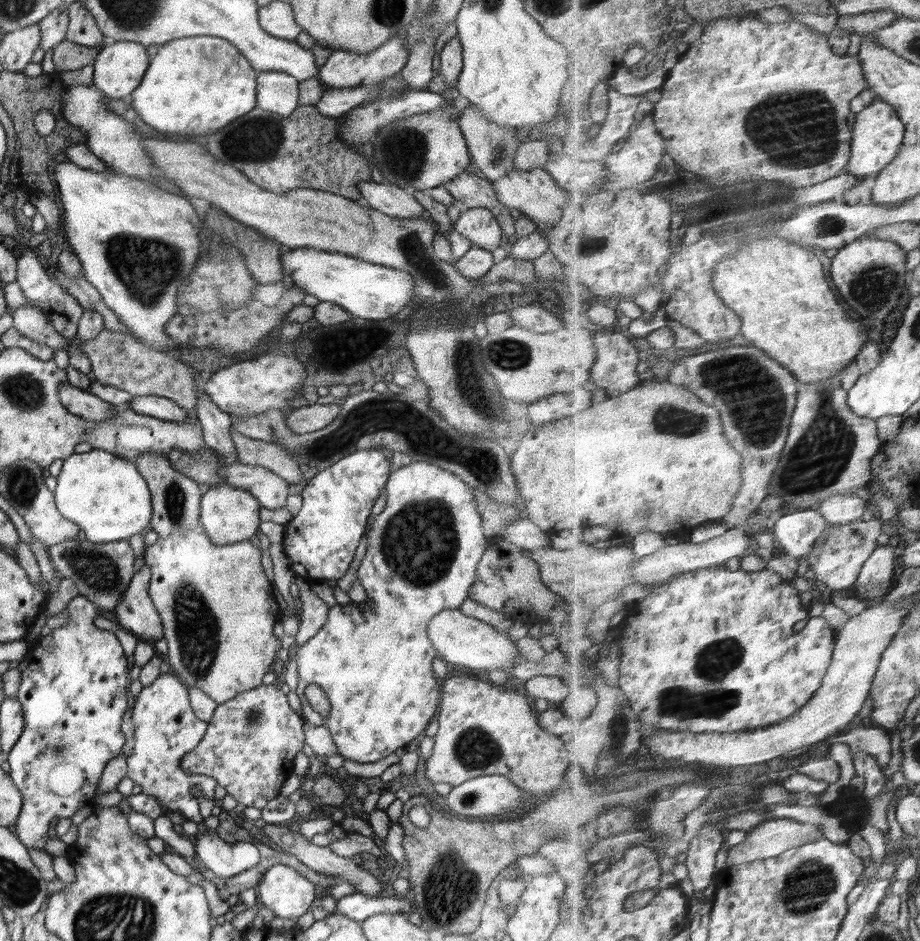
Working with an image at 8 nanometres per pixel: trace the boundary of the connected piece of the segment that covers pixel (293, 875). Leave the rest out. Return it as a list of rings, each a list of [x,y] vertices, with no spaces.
[[[276,864],[269,868],[257,884],[255,892],[261,905],[272,910],[276,917],[287,919],[296,919],[306,914],[320,895],[314,883],[302,876],[295,868],[285,864]]]

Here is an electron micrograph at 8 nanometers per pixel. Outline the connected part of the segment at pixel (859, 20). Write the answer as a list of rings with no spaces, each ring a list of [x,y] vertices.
[[[893,9],[862,14],[839,14],[836,26],[864,37],[866,34],[875,33],[878,29],[891,25],[893,22],[896,22],[896,19],[902,17],[904,16],[894,12]]]

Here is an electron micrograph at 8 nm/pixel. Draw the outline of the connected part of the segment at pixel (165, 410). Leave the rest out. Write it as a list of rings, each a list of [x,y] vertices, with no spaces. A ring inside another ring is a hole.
[[[133,396],[128,405],[136,413],[160,420],[183,421],[193,417],[192,413],[186,413],[180,404],[164,396]]]

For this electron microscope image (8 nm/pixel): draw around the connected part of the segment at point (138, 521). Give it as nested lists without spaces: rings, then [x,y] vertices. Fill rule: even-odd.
[[[100,449],[72,453],[63,462],[54,490],[60,514],[83,531],[90,542],[129,539],[149,528],[152,518],[151,492],[134,462]]]

